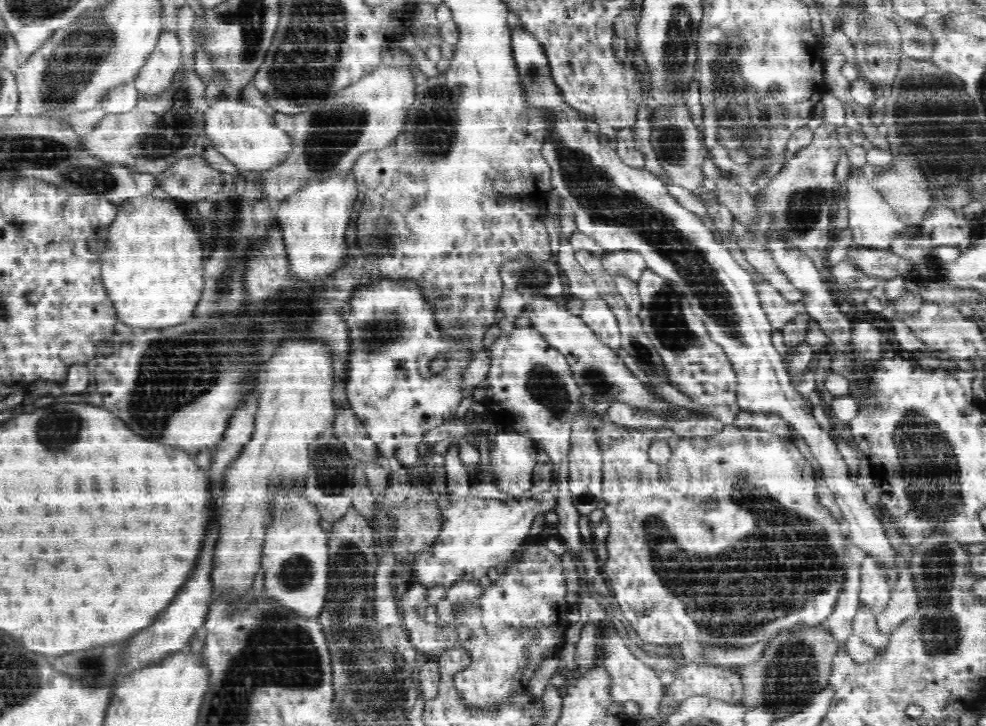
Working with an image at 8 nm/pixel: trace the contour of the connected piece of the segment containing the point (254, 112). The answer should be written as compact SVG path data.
M219 100L206 111L205 129L215 148L244 173L267 172L283 166L294 152L295 141L271 116L244 101Z

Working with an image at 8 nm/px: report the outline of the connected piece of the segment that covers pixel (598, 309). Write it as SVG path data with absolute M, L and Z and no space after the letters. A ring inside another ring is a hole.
M588 300L582 308L582 320L592 328L598 342L616 352L620 350L619 324L602 300Z

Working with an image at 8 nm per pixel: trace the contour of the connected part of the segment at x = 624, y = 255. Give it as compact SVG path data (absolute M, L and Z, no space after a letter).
M612 251L604 258L606 270L614 278L626 278L632 282L638 282L647 269L642 255L636 251Z

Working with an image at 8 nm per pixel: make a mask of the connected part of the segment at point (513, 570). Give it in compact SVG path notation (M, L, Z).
M531 542L522 552L520 560L508 568L508 572L501 570L500 580L485 590L478 603L468 607L454 606L459 616L456 625L439 628L418 616L422 612L418 604L427 593L424 586L418 583L412 585L404 598L404 628L408 628L414 646L422 650L426 659L437 659L450 642L466 644L473 653L473 662L468 667L456 667L453 671L456 688L464 694L468 703L490 705L505 697L512 689L528 685L536 666L549 649L561 645L560 638L546 640L548 618L566 614L566 584L558 556L543 543L542 546L532 546Z

